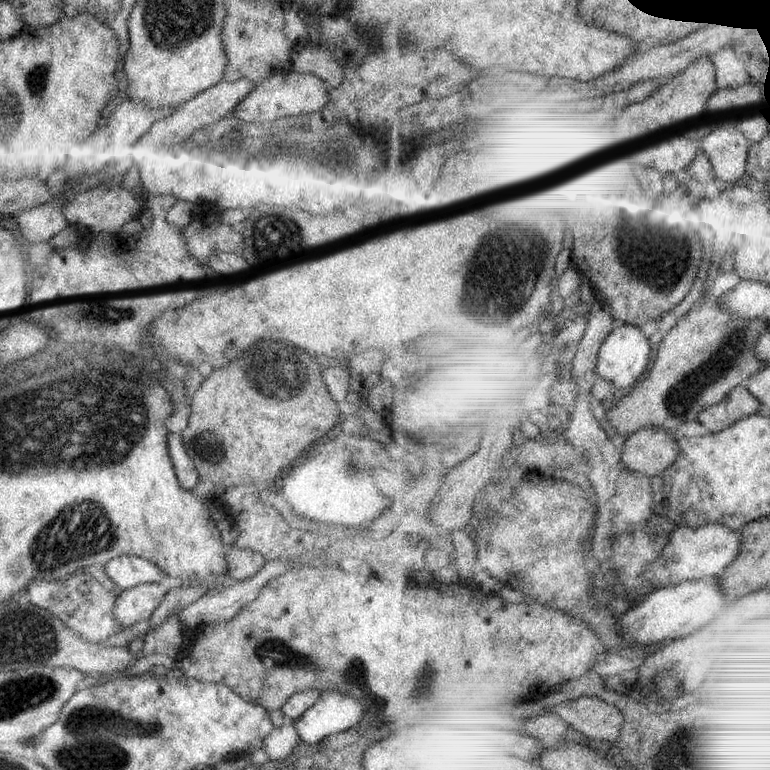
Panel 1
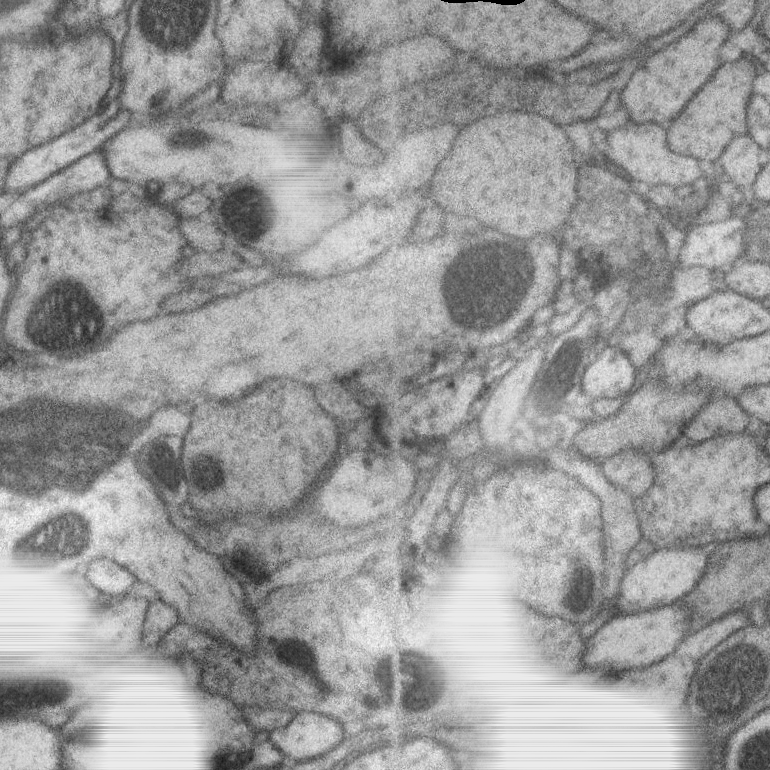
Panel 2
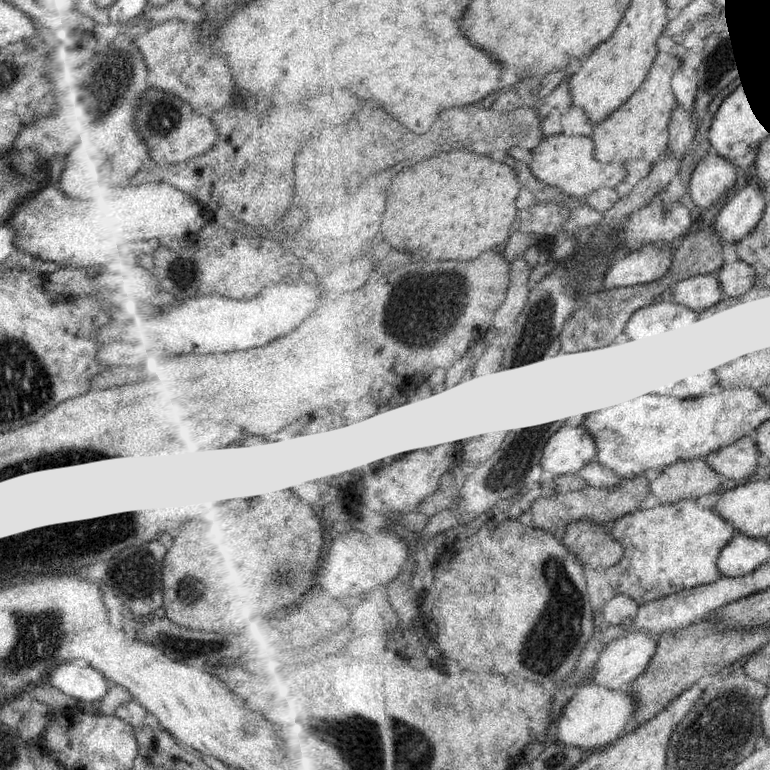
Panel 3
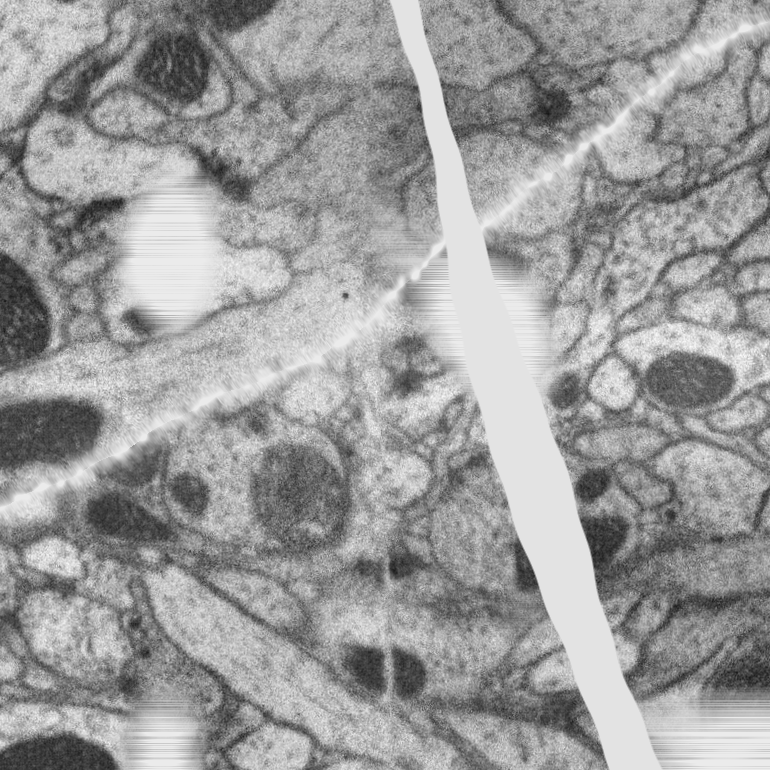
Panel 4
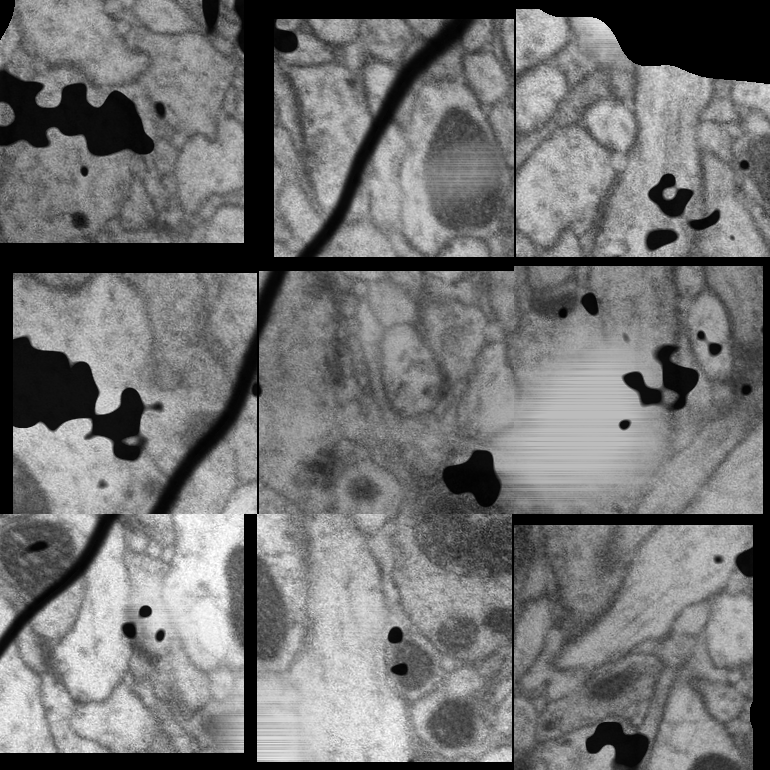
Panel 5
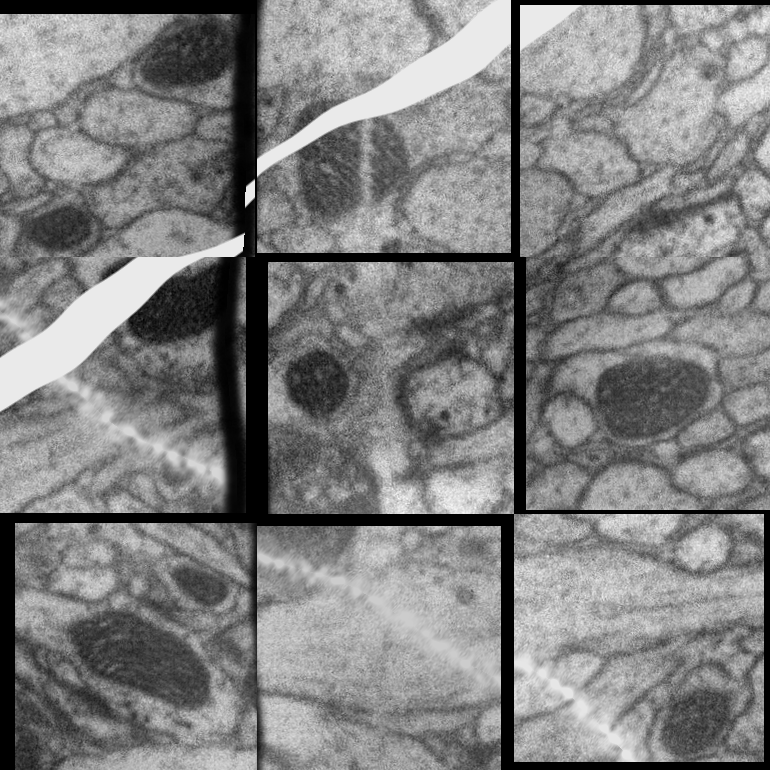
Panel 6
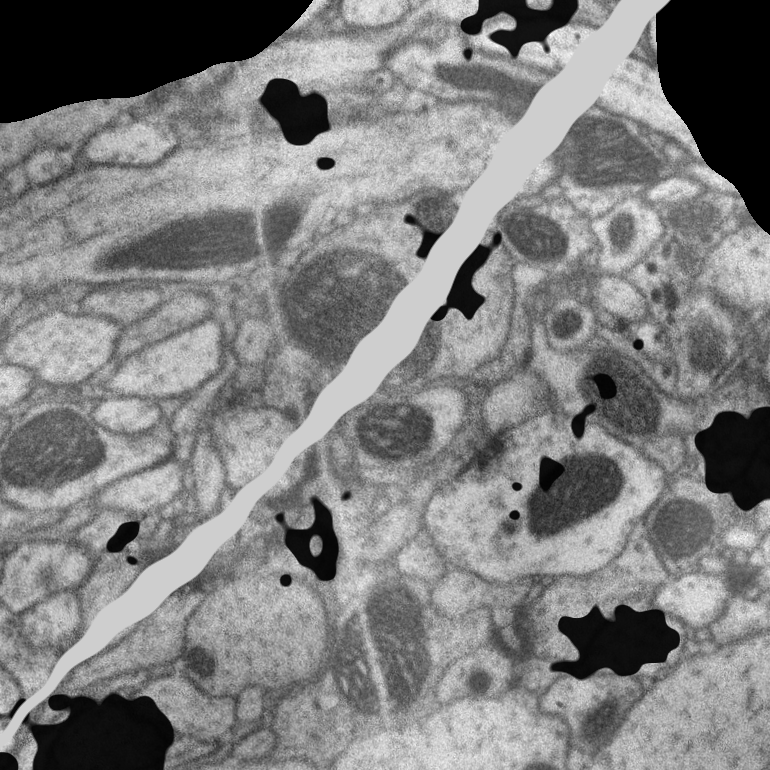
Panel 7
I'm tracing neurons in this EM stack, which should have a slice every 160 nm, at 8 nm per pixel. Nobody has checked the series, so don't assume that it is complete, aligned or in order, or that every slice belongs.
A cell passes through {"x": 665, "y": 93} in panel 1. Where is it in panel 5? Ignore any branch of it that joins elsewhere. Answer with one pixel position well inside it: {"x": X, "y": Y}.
{"x": 61, "y": 23}

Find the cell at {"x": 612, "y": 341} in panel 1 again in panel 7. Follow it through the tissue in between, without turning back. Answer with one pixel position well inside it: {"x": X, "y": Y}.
{"x": 120, "y": 414}

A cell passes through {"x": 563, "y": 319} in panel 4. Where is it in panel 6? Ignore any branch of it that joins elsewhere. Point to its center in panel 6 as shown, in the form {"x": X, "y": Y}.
{"x": 584, "y": 294}

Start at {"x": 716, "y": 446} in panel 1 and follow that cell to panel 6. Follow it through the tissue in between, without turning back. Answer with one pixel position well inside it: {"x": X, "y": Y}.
{"x": 637, "y": 499}

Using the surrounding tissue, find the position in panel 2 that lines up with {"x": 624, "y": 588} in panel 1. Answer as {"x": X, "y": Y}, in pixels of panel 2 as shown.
{"x": 618, "y": 593}

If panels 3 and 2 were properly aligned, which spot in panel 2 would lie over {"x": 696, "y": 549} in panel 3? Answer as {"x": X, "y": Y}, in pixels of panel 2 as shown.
{"x": 718, "y": 492}

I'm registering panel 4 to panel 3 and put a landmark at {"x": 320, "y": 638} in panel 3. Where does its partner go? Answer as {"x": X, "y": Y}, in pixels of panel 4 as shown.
{"x": 332, "y": 562}

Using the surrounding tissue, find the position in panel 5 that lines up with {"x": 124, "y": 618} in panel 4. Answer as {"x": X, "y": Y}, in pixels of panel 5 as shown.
{"x": 560, "y": 734}

